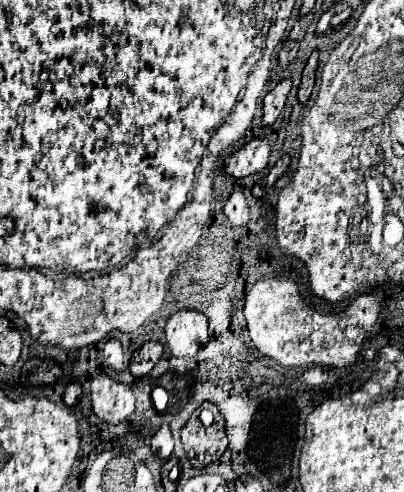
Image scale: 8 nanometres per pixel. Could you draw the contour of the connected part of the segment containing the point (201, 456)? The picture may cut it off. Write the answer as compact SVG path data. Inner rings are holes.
M206 403L206 405L198 407L192 413L186 427L182 429L182 439L184 439L186 451L190 451L190 449L196 451L196 457L190 459L194 469L204 469L210 463L218 461L228 447L228 439L226 439L226 429L224 429L224 417L216 409L216 405ZM202 409L208 409L214 415L214 423L208 425L208 427L200 421Z

